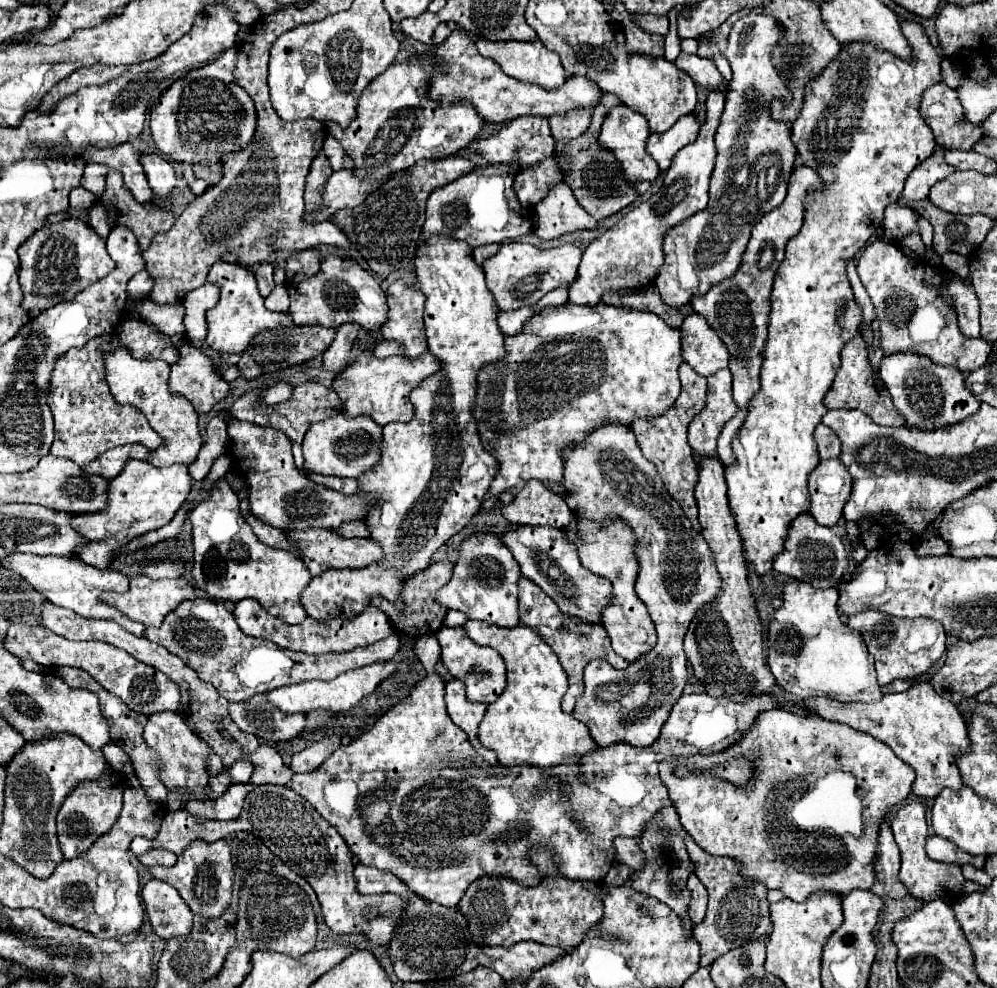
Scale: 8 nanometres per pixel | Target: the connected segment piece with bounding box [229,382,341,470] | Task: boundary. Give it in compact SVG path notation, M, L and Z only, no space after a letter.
M309 382L309 384L303 384L303 386L297 386L295 388L295 394L291 396L291 400L287 402L281 402L279 406L257 406L255 402L259 400L259 390L253 390L253 392L247 392L243 394L241 398L237 398L233 402L233 406L229 408L229 414L237 420L247 420L247 422L253 422L257 426L273 426L277 430L283 430L285 436L289 436L291 444L293 444L293 456L295 456L295 464L297 468L303 470L303 454L301 454L301 442L303 442L303 436L305 432L317 424L317 422L323 422L325 418L329 416L335 416L337 414L337 408L335 406L341 406L337 394L333 388L327 388L323 384L317 384L317 382Z

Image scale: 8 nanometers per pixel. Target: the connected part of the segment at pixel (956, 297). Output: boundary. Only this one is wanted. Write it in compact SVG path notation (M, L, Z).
M951 274L947 284L947 294L955 302L955 310L959 316L959 330L965 336L979 338L979 302L975 290L963 282L957 274Z

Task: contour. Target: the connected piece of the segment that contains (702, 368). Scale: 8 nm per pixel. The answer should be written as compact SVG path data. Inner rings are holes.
M689 314L679 330L683 362L687 362L697 374L711 376L727 368L729 350L703 316Z

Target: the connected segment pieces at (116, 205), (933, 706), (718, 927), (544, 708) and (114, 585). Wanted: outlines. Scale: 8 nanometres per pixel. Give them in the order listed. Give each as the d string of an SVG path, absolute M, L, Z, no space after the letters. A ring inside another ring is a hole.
M111 170L107 176L107 190L101 196L109 212L109 226L127 226L135 232L141 250L145 252L157 232L167 232L175 216L155 204L139 204L133 194L125 188L123 176L117 170Z
M917 682L911 690L901 694L887 694L883 696L883 700L873 704L843 704L831 698L801 700L795 696L789 698L789 704L795 708L803 708L809 714L817 714L823 720L841 722L859 732L871 734L873 738L879 738L915 770L911 794L919 798L935 798L945 788L963 788L963 780L955 762L957 752L969 750L969 738L967 728L963 724L963 716L951 700L939 698L927 682Z
M685 836L685 846L691 862L695 864L697 878L709 892L707 916L701 924L693 926L693 936L701 946L701 966L711 966L721 954L769 934L771 918L769 918L767 886L757 880L745 878L741 874L741 866L733 858L707 854L689 836Z
M469 620L463 628L475 644L495 648L507 666L507 688L501 698L489 706L479 726L481 744L493 750L501 764L511 766L515 762L529 762L537 768L551 768L569 756L583 756L597 750L587 726L561 710L561 698L567 690L567 674L555 652L533 628L523 624L501 628L477 620Z
M13 552L9 558L3 560L3 566L17 572L21 578L25 578L35 590L45 594L55 606L69 608L85 618L103 618L103 620L115 620L121 624L129 634L133 636L143 636L145 626L129 620L125 614L121 614L117 608L107 606L99 596L103 592L125 592L129 588L129 576L117 572L117 570L95 570L93 566L87 566L75 558L65 558L65 556L35 556L35 554L19 554Z

